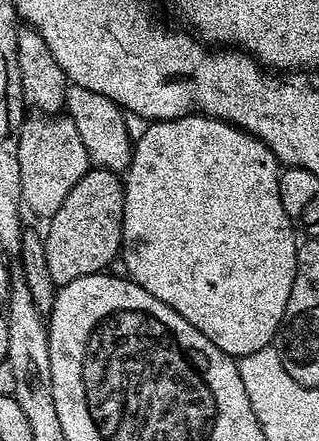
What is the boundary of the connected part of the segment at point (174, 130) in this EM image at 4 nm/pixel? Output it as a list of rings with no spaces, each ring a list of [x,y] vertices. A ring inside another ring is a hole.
[[[188,114],[166,122],[149,122],[146,127],[141,135],[136,135],[129,169],[123,174],[125,199],[119,258],[122,263],[125,261],[124,273],[143,288],[147,288],[147,292],[151,292],[155,300],[163,300],[163,304],[175,308],[175,312],[179,312],[183,320],[199,328],[199,332],[203,332],[203,336],[207,336],[207,340],[211,340],[211,344],[215,344],[215,348],[219,348],[224,354],[231,354],[234,359],[239,359],[251,352],[259,352],[277,337],[277,329],[287,312],[287,296],[291,296],[291,284],[295,284],[297,271],[298,231],[295,229],[294,219],[283,212],[283,204],[279,200],[279,176],[283,169],[281,163],[271,152],[271,148],[267,148],[267,144],[263,144],[254,134],[218,118]]]

